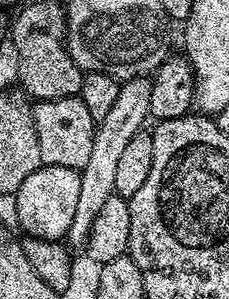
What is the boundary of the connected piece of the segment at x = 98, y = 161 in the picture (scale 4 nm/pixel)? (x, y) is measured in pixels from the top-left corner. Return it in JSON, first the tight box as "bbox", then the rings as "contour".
{"bbox":[66,77,151,247],"contour":[[[147,77],[132,78],[123,83],[118,92],[118,98],[107,113],[106,118],[98,122],[96,135],[94,136],[94,148],[90,152],[90,161],[86,168],[79,170],[80,187],[78,188],[78,208],[74,208],[74,220],[70,224],[66,235],[69,247],[83,247],[88,240],[88,233],[94,224],[94,216],[98,216],[102,204],[114,194],[114,175],[122,152],[126,144],[137,134],[139,130],[145,129],[150,118],[150,88],[151,81]]]}

